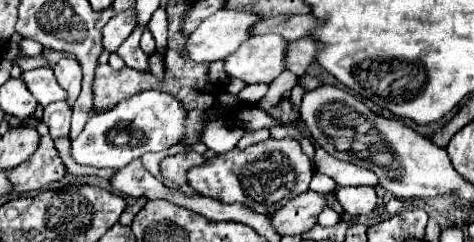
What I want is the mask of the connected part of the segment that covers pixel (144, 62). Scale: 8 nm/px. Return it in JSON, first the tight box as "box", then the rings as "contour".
{"box":[117,27,149,73],"contour":[[[137,27],[124,41],[123,45],[117,49],[117,53],[121,55],[121,59],[125,61],[127,67],[149,73],[149,57],[147,57],[147,55],[141,51],[141,47],[139,47],[139,37],[141,37],[141,33],[143,33],[143,27]]]}

